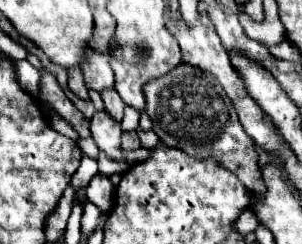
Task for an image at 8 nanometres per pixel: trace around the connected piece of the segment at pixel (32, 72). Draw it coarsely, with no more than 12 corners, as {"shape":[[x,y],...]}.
{"shape":[[18,61],[22,89],[36,97],[40,71],[28,61]]}

